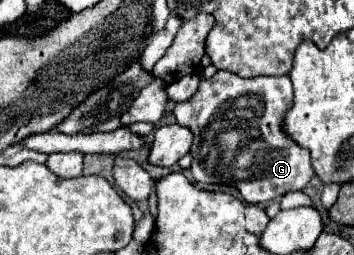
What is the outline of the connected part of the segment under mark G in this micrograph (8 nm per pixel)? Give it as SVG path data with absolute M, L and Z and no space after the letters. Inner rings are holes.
M216 71L212 79L202 79L196 95L184 103L178 103L174 109L178 125L188 127L194 135L194 143L190 149L190 171L194 179L200 183L236 187L244 201L252 205L274 201L290 191L302 191L314 177L310 151L290 141L280 127L280 119L292 107L292 97L294 89L288 75L242 79L228 71ZM256 119L260 129L260 141L266 143L266 151L260 151L260 155L250 161L234 161L234 149L244 151L246 147L252 147L250 141L254 137L250 135L252 129L248 127L248 123ZM234 125L238 125L238 129L234 129Z

